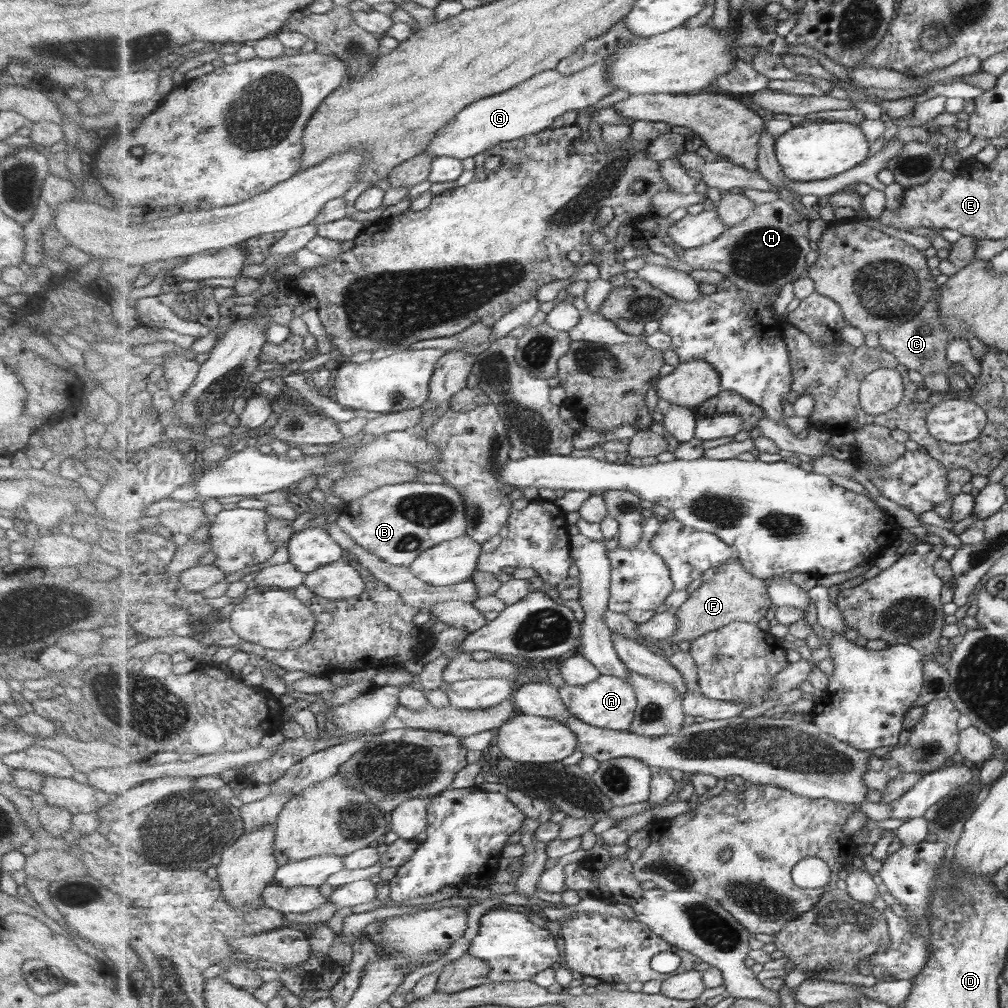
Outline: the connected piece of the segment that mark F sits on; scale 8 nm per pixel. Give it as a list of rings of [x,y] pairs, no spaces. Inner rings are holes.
[[[738,558],[731,559],[727,564],[721,564],[714,572],[712,579],[703,583],[681,608],[673,612],[679,620],[679,631],[667,642],[669,644],[693,642],[733,622],[749,622],[757,625],[759,620],[765,619],[771,604],[768,587],[764,580],[747,572]]]

